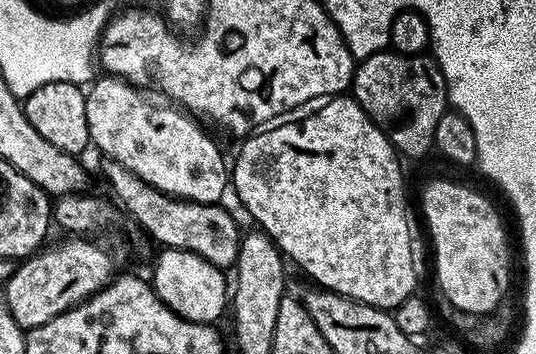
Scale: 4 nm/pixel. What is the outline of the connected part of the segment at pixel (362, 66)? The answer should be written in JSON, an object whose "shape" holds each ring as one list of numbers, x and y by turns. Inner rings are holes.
{"shape":[[381,51,363,58,355,66,351,96,364,109,365,115,374,122,381,131,388,136,388,141,397,154,408,157,424,157,434,149,434,130,438,127,438,119,449,108,448,85,444,82,444,76,440,66,428,55,408,57,404,53,395,51]]}

